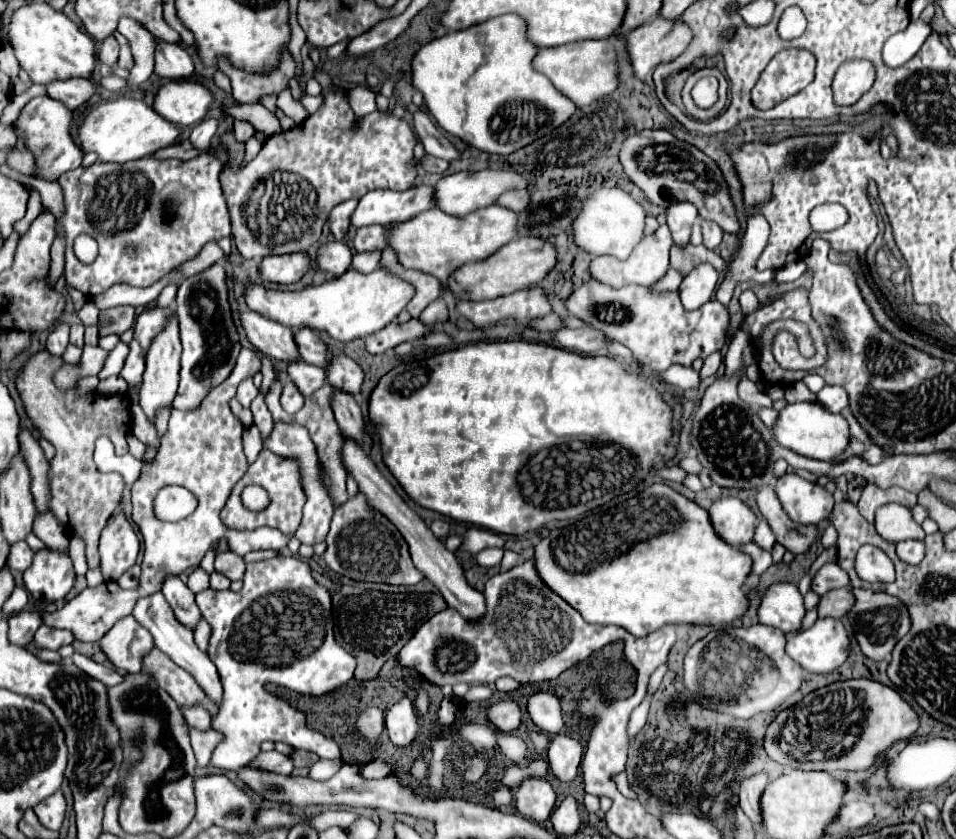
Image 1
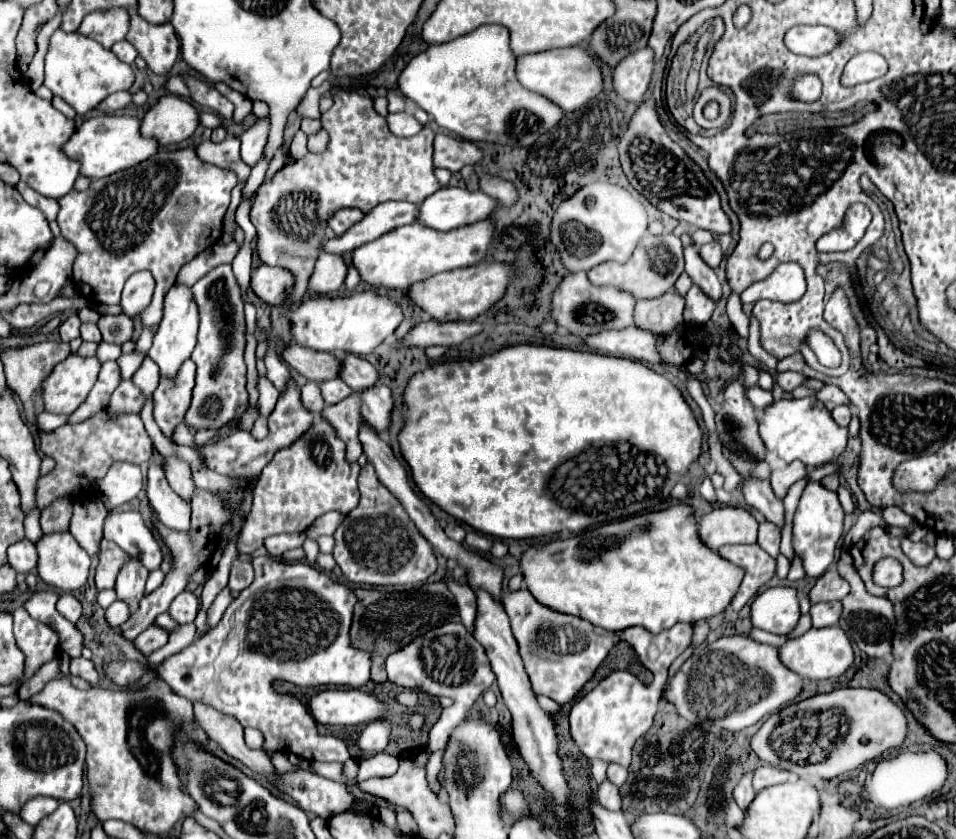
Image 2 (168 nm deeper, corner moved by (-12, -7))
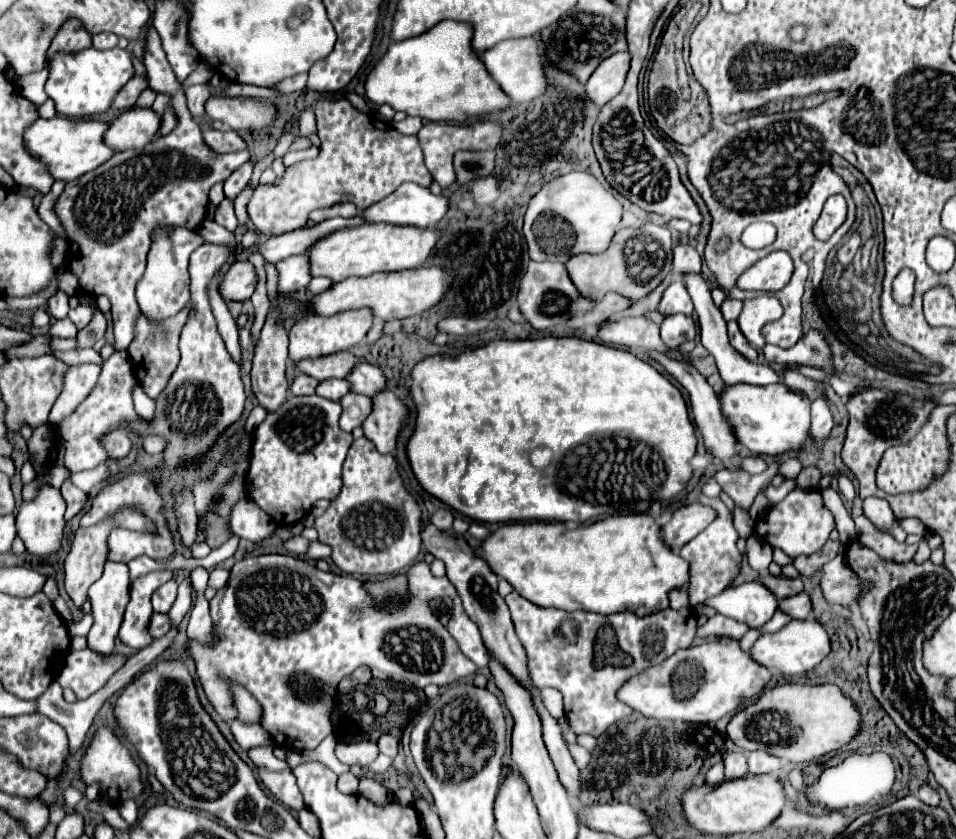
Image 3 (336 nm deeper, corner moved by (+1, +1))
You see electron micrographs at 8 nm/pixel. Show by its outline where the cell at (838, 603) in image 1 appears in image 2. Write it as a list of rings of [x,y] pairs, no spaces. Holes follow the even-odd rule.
[[[819,602],[819,604],[813,604],[809,614],[811,614],[813,628],[835,626],[839,622],[839,618],[841,618],[841,602]]]

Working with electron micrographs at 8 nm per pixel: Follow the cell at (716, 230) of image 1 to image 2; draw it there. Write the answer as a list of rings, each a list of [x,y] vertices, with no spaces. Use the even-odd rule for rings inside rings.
[[[709,242],[709,244],[703,244],[699,246],[699,256],[703,258],[703,262],[711,268],[717,268],[721,258],[723,258],[723,252],[721,252],[721,246],[717,242]]]

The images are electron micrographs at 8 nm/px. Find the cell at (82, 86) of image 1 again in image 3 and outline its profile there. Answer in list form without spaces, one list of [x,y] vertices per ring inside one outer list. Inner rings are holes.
[[[142,76],[130,78],[130,80],[124,84],[122,92],[118,92],[118,96],[114,96],[114,104],[112,104],[110,108],[112,108],[112,110],[128,110],[128,108],[132,108],[132,106],[136,104],[138,94],[140,94],[144,88],[148,88],[148,80],[146,80],[146,78],[142,78]]]

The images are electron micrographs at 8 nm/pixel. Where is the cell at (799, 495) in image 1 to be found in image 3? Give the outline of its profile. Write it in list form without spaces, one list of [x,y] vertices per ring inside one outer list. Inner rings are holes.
[[[794,488],[782,502],[770,508],[768,516],[764,516],[758,526],[756,534],[764,538],[770,546],[784,550],[792,560],[800,554],[814,554],[818,552],[824,542],[828,540],[830,532],[834,530],[834,516],[824,506],[822,494],[818,490],[806,490],[806,488]]]

